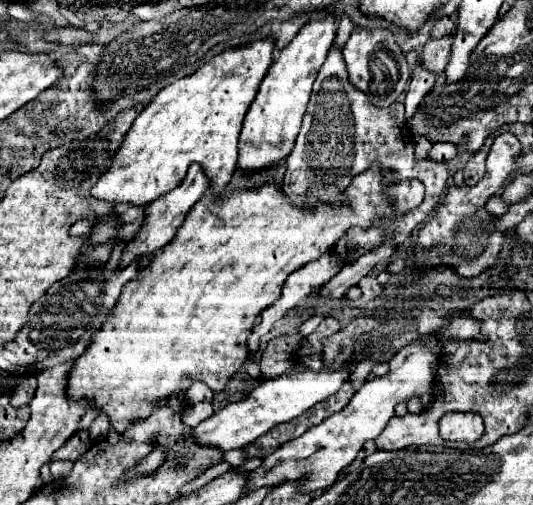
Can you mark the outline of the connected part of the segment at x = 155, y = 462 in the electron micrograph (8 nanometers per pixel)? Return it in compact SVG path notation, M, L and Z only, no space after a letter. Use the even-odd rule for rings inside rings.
M156 449L156 451L152 451L152 453L140 463L140 467L138 467L136 471L132 471L130 475L134 475L134 473L152 473L152 471L162 463L162 459L164 459L164 451L162 451L162 449Z

